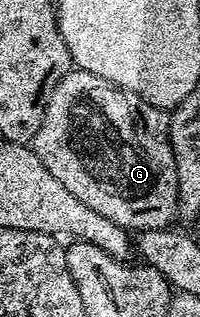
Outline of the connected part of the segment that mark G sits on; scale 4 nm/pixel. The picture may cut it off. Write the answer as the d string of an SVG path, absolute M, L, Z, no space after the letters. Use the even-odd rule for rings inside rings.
M68 70L62 73L62 75L54 81L54 84L45 100L41 130L37 130L33 141L35 154L41 162L45 164L46 169L48 169L70 193L75 194L81 202L85 202L86 206L97 210L97 214L105 214L105 218L117 222L122 228L140 233L148 232L149 230L157 230L158 228L172 227L173 221L171 221L171 219L176 219L179 210L179 191L177 190L177 162L175 161L173 146L169 138L169 130L167 129L168 117L165 115L164 109L155 108L152 104L145 102L139 96L132 96L130 92L117 87L116 84L110 84L105 78L101 78L97 74Z

